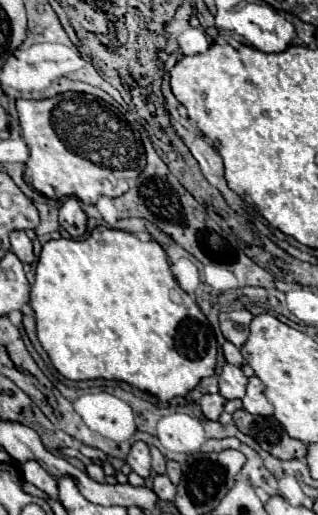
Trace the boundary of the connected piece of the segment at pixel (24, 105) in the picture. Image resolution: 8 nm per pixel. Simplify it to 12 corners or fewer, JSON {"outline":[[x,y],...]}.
{"outline":[[17,100],[23,180],[117,198],[145,148],[109,102]]}

